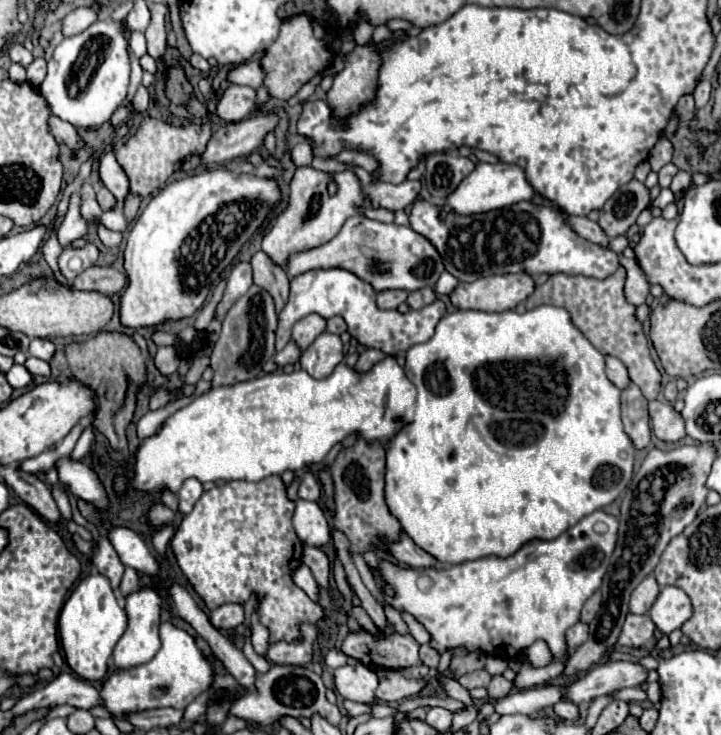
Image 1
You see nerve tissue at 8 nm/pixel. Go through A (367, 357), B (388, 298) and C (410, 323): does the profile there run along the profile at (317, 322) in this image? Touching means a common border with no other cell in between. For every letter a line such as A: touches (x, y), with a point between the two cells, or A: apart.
A: apart
B: apart
C: touches (304, 318)

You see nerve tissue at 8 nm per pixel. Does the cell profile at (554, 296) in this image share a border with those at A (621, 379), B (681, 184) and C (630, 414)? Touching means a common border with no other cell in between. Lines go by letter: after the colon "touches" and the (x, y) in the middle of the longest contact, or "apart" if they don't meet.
A: touches (621, 362)
B: apart
C: touches (640, 390)

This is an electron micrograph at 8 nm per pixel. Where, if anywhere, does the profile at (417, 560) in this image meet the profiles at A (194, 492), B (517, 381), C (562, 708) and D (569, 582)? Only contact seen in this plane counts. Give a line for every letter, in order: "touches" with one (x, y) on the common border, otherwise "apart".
A: apart
B: touches (423, 548)
C: apart
D: touches (411, 566)

